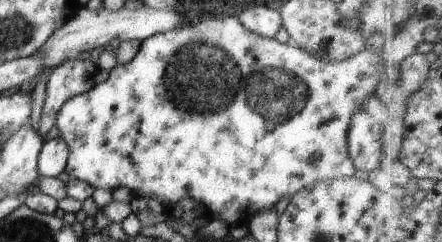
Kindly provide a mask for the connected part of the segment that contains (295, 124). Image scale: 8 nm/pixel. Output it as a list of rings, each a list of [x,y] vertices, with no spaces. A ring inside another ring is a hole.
[[[235,16],[200,20],[195,24],[187,24],[177,29],[156,33],[140,42],[134,58],[123,65],[115,65],[109,70],[106,80],[99,82],[83,93],[69,98],[55,116],[55,126],[59,137],[65,142],[69,153],[64,172],[69,178],[87,182],[93,188],[118,187],[128,188],[134,197],[166,200],[170,204],[190,198],[203,206],[209,216],[230,224],[246,225],[247,220],[262,209],[274,207],[281,197],[291,197],[300,189],[312,186],[318,181],[337,178],[348,178],[354,174],[354,166],[348,158],[347,128],[350,115],[368,96],[380,93],[384,89],[386,72],[395,69],[385,68],[385,59],[380,56],[379,48],[366,48],[345,58],[343,61],[325,62],[309,55],[300,47],[289,43],[280,43],[274,37],[265,37],[244,28]]]

